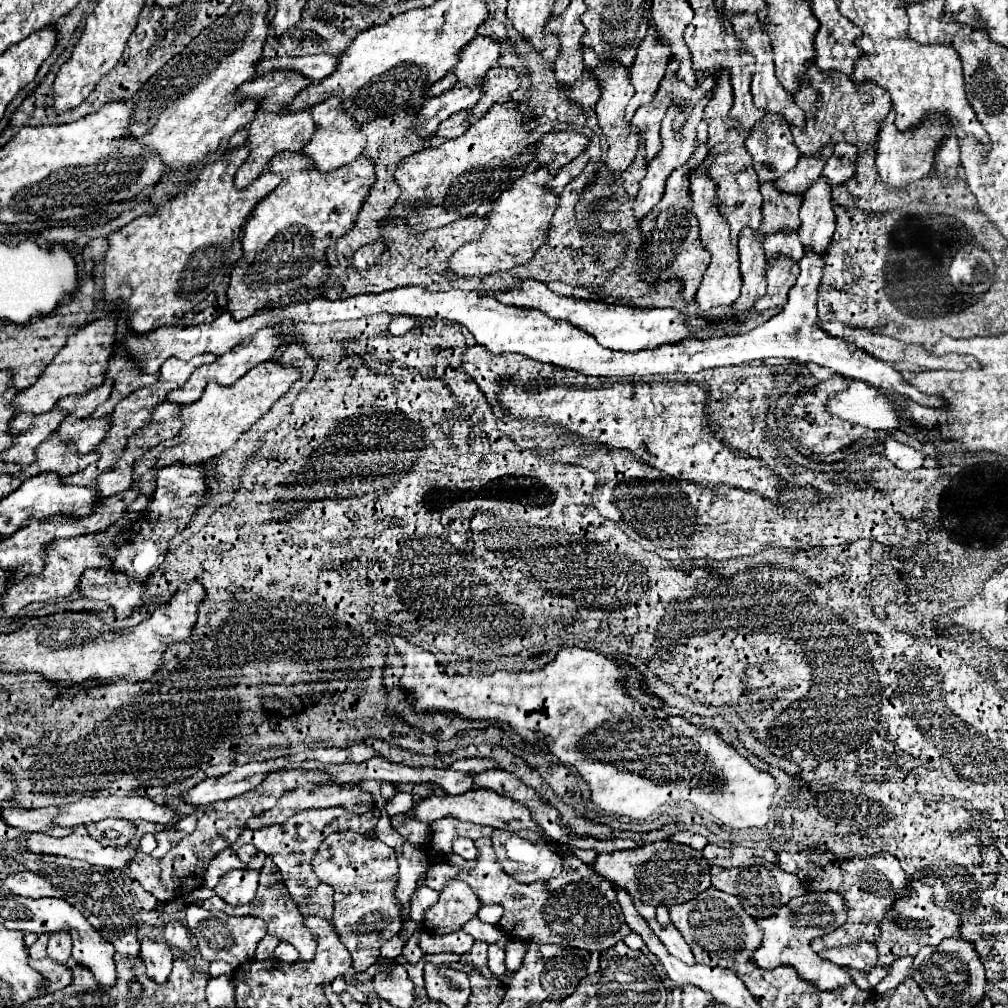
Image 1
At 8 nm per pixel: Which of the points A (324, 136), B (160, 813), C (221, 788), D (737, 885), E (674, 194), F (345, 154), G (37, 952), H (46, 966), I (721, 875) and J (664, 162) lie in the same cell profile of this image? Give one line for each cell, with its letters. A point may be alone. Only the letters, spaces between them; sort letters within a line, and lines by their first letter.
A F
B
C
D I
E
G
H
J

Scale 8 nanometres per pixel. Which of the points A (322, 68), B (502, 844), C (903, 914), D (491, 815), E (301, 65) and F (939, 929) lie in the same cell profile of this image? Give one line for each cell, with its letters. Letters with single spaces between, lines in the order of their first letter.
A E
B
C F
D

